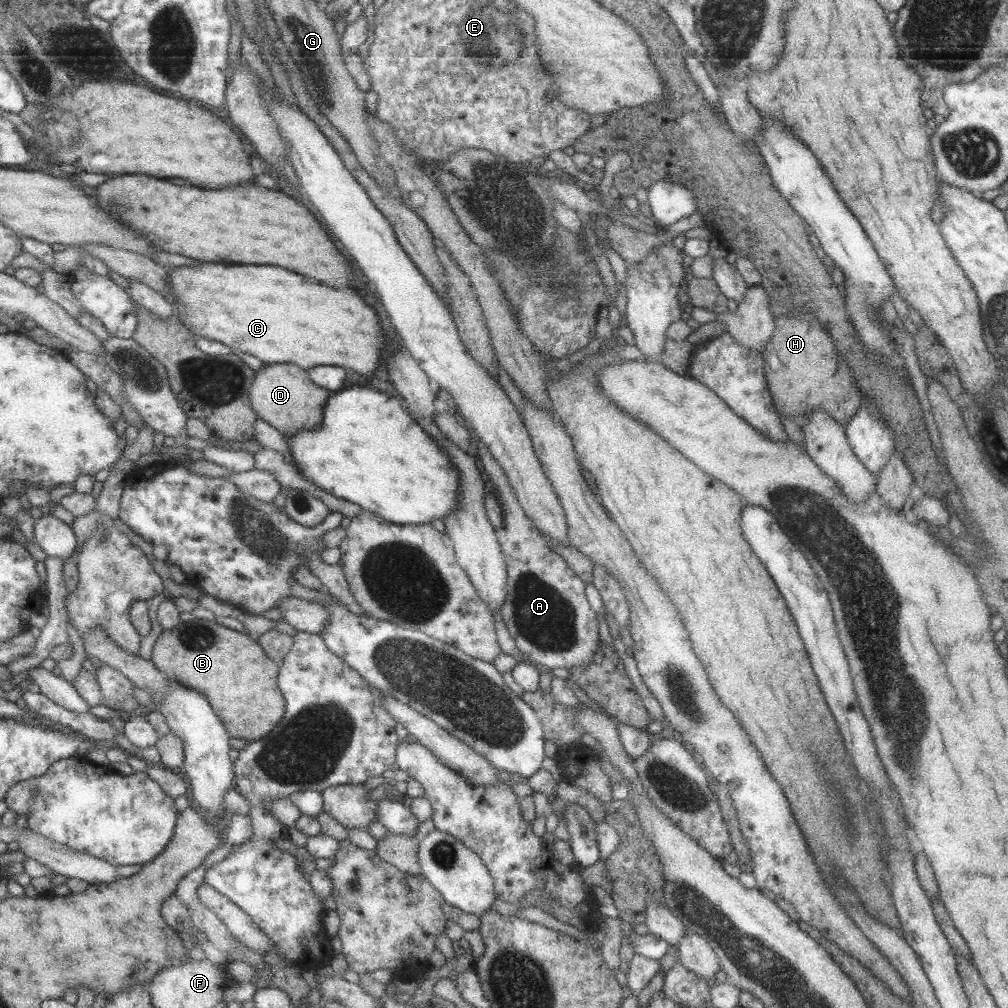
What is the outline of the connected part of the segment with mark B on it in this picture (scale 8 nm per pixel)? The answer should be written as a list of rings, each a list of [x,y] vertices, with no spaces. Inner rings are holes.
[[[191,617],[187,621],[180,621],[171,630],[162,630],[152,647],[150,661],[168,680],[176,680],[209,700],[209,706],[213,708],[215,716],[223,722],[230,738],[244,739],[247,742],[260,740],[267,736],[269,730],[283,716],[284,698],[275,684],[279,664],[263,652],[252,636],[219,625],[214,620]]]

